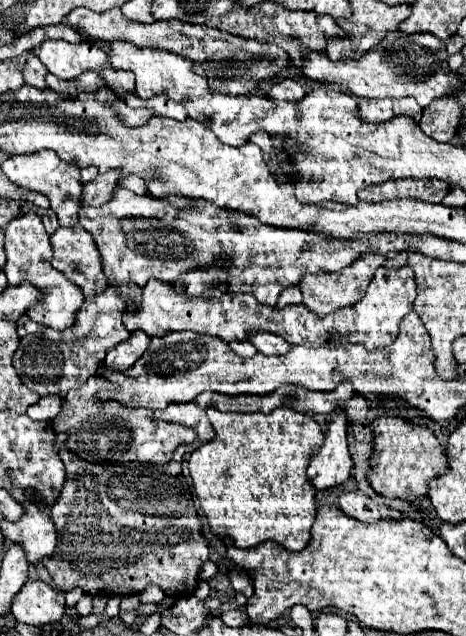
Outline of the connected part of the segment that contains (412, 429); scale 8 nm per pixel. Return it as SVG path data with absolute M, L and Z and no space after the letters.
M378 416L372 422L374 432L374 452L370 458L370 484L372 488L388 498L402 498L408 502L418 502L426 496L426 482L436 478L446 470L448 458L434 436L434 432L424 424L414 424L400 416Z

